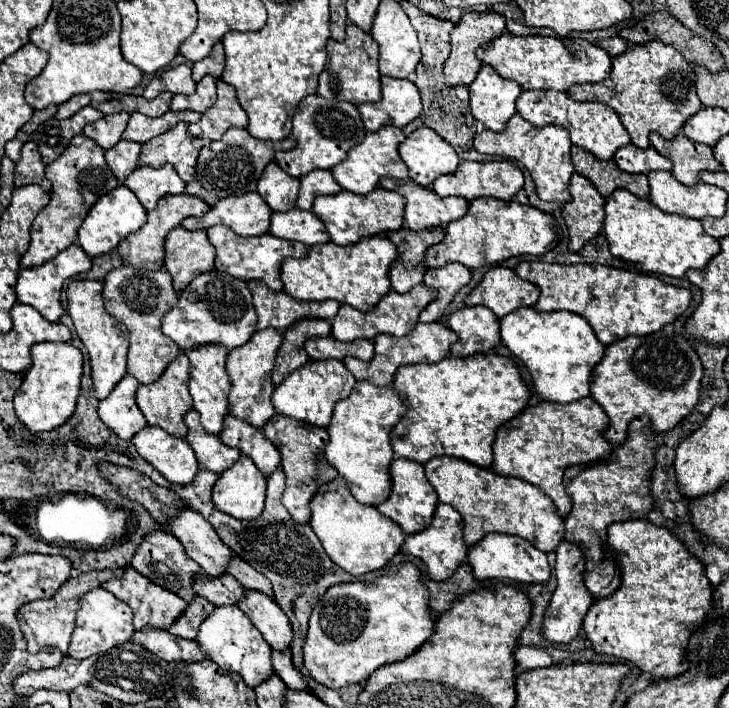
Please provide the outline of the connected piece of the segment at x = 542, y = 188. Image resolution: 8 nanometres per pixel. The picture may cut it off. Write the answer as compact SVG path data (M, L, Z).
M514 114L504 132L492 132L492 130L484 130L480 134L474 136L474 148L482 154L490 154L490 156L500 156L500 158L508 158L514 162L522 162L534 184L536 184L536 192L540 196L540 200L546 202L556 202L556 204L566 204L572 196L568 192L568 182L570 176L574 174L574 166L570 162L570 136L568 130L560 128L560 126L532 126L528 120L524 120L520 114Z

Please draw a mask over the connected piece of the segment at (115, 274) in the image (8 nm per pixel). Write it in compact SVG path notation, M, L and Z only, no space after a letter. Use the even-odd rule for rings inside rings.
M122 264L120 268L112 268L106 278L104 278L104 306L106 312L112 314L116 320L120 320L130 334L130 350L128 350L128 372L140 382L140 384L150 384L156 378L162 376L164 368L176 360L180 348L162 334L162 316L172 310L178 304L178 294L172 288L172 276L166 270L138 270L132 266Z

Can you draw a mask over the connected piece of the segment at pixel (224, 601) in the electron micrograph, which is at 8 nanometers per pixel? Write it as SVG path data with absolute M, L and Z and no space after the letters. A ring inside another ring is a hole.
M230 574L220 578L200 578L196 580L196 594L208 598L216 606L238 606L238 602L244 600L244 586Z

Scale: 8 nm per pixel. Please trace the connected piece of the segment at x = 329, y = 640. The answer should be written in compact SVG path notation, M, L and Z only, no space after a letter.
M412 562L388 570L384 576L376 578L374 584L348 582L328 588L328 592L322 596L310 616L310 628L304 644L304 666L310 670L316 682L328 688L344 688L356 682L366 682L374 670L384 664L408 658L434 634L432 630L436 618L428 608L428 600L428 588L422 584L420 570Z

